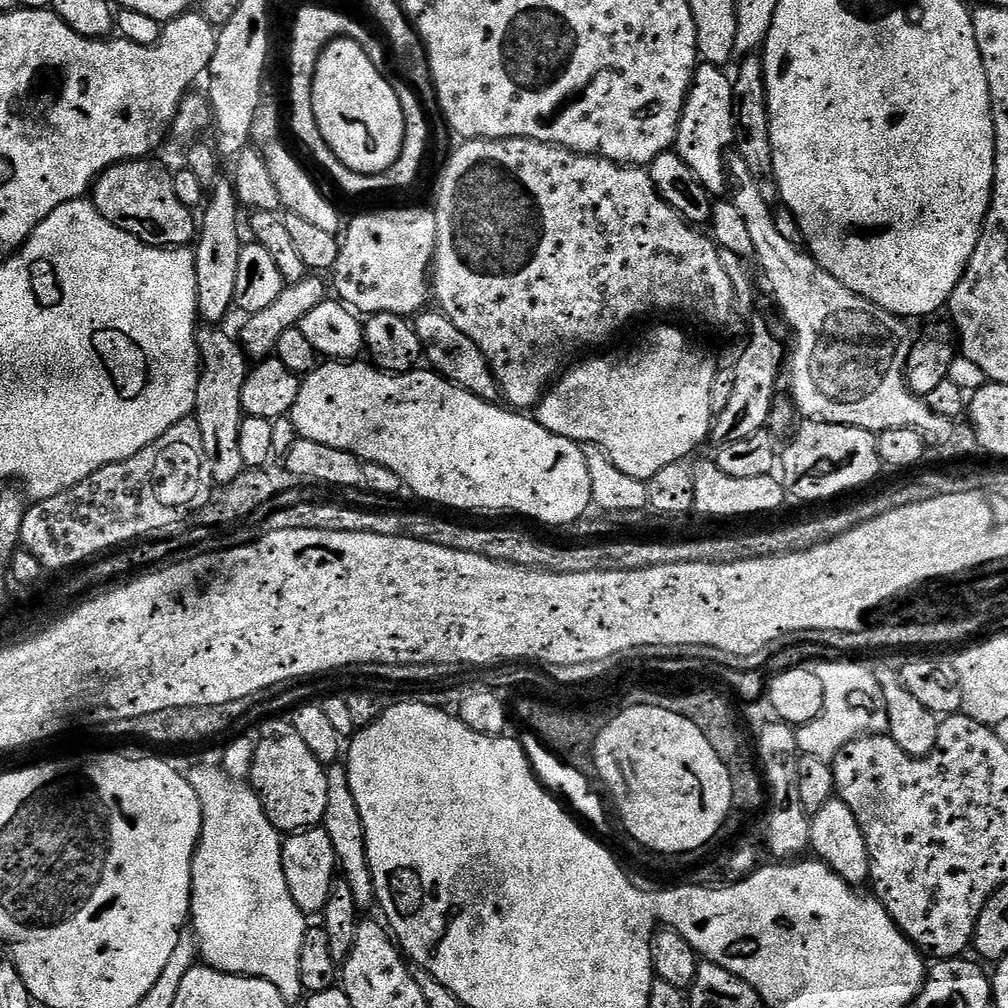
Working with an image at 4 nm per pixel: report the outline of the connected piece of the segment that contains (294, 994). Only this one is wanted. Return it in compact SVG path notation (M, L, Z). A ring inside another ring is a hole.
M240 736L237 740L232 740L228 744L228 749L224 752L224 768L232 776L227 776L220 768L211 768L208 764L200 764L193 772L187 773L190 786L194 786L194 790L200 796L200 805L204 811L204 821L202 822L202 830L200 831L200 840L196 843L196 853L192 859L192 910L190 913L190 928L196 931L196 940L200 943L200 956L205 965L216 969L218 972L229 972L232 976L253 976L259 980L270 982L274 986L278 986L278 990L282 994L282 998L286 998L289 1006L296 1006L300 996L305 995L302 986L302 974L298 974L298 957L302 954L302 938L306 934L306 930L310 927L306 914L301 910L294 898L290 898L290 886L286 886L286 874L282 874L282 833L273 826L270 818L266 818L266 810L262 810L262 802L256 797L256 791L250 787L245 781L251 777L252 763L254 762L254 750L256 749L256 740L253 737Z

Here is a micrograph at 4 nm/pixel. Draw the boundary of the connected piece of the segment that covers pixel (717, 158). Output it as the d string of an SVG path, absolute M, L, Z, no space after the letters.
M701 63L692 79L692 89L684 103L684 110L674 145L682 162L694 170L698 182L706 186L712 197L720 198L729 191L730 177L726 157L733 151L738 135L736 127L736 89L734 80L723 67Z

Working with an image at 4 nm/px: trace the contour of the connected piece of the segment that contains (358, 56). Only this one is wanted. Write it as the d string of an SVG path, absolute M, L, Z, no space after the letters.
M337 38L320 55L312 83L312 115L322 138L328 143L339 163L346 165L351 172L358 172L369 178L398 163L406 139L405 109L400 96L393 81L388 81L380 72L383 71L366 54L361 44Z

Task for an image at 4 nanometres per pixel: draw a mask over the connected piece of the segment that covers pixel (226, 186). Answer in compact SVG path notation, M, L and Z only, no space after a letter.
M222 178L216 184L203 212L194 248L196 281L198 282L197 317L207 325L216 326L224 322L222 320L235 305L234 291L238 280L239 255L244 245L243 238L240 238L238 224L239 212L242 210L236 196L235 183L231 179Z

